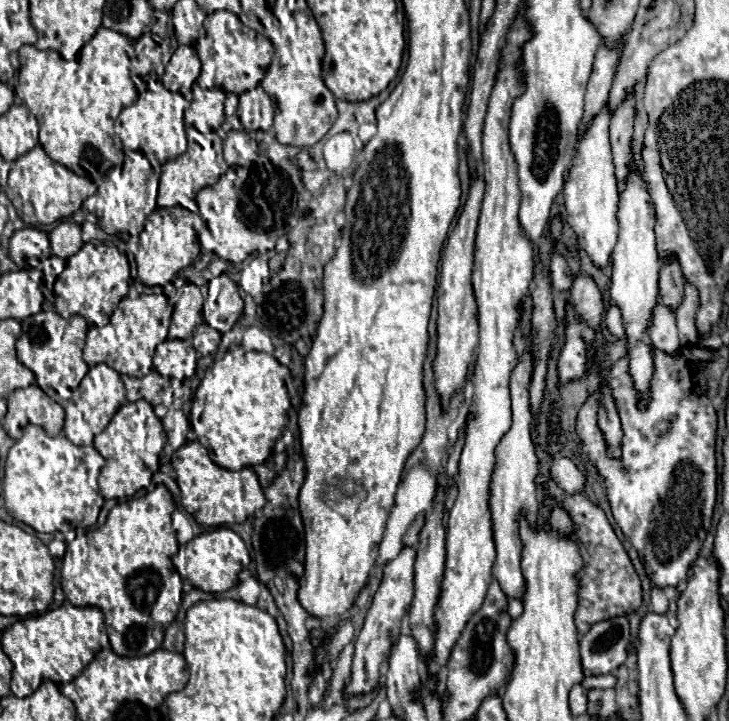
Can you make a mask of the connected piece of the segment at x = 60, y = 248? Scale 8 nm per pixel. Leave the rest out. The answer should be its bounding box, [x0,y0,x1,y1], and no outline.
[50,221,84,259]

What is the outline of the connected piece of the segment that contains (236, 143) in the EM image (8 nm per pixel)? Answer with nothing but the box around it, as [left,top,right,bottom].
[223,131,258,167]

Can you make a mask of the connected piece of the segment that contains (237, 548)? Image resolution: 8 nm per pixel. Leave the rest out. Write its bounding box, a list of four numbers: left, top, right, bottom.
[172,527,250,593]

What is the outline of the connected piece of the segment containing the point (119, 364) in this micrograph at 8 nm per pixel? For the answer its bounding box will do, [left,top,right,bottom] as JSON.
[84,295,172,377]

